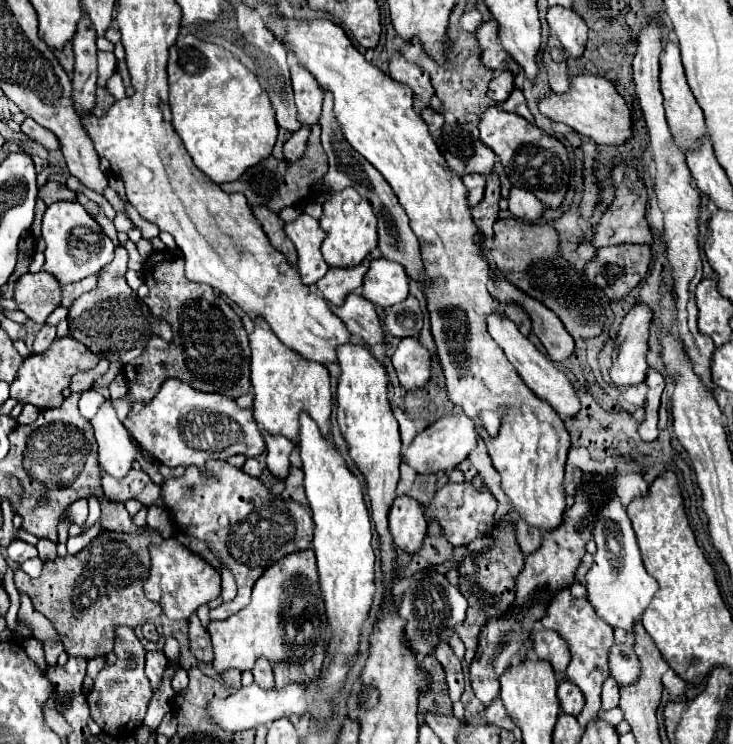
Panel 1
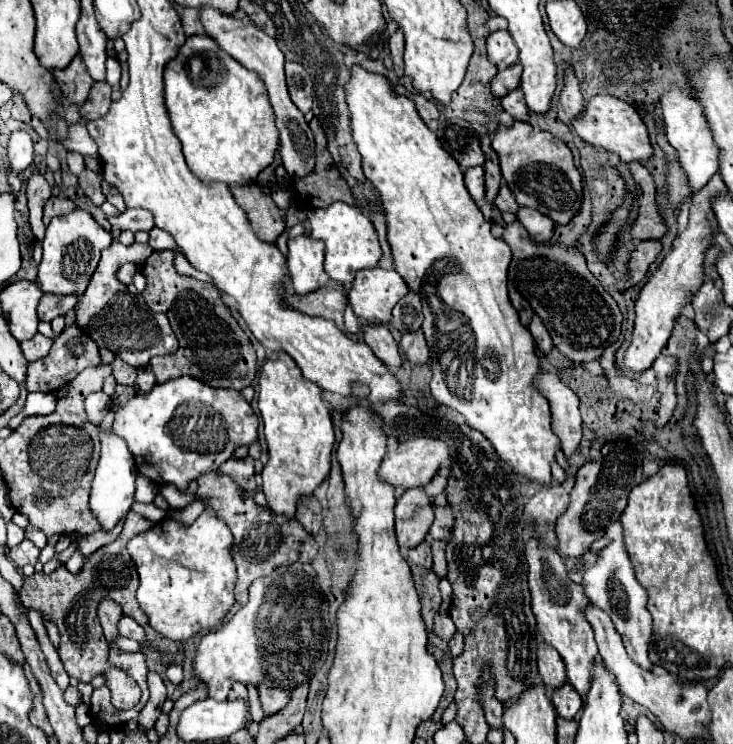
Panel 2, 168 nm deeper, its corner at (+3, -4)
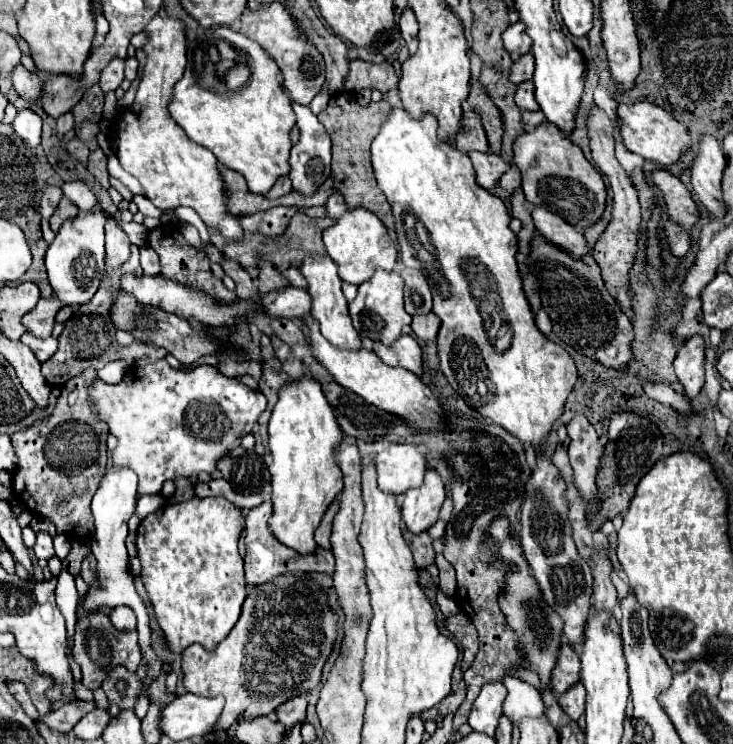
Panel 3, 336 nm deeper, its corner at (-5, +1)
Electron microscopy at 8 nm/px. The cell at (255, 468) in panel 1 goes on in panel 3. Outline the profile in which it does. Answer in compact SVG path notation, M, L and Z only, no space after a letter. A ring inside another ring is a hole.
M244 447L232 449L232 453L224 455L216 467L240 495L260 493L270 483L270 473L264 459Z

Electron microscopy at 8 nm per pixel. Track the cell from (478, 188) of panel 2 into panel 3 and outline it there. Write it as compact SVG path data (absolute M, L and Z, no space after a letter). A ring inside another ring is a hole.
M472 151L468 153L474 169L476 169L476 177L478 177L478 183L484 187L484 189L492 189L494 183L502 177L502 173L510 167L510 163L506 163L502 159L502 155L498 153L480 153L480 151Z

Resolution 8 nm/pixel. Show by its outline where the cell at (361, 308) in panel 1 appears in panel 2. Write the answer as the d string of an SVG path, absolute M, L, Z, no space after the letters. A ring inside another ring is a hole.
M362 324L362 334L364 342L372 348L372 352L388 366L398 368L402 362L402 356L398 352L398 346L390 334L390 330L384 324Z

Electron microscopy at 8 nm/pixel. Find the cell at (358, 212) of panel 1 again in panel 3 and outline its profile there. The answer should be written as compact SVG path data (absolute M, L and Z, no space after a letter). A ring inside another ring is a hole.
M338 191L332 193L332 197L328 199L328 203L324 207L328 211L328 217L336 219L336 225L324 231L324 245L326 245L326 253L336 261L338 277L342 281L360 285L360 283L368 281L376 269L394 271L396 261L398 261L398 245L396 245L396 241L390 239L388 229L374 213L370 213L362 207L348 209Z

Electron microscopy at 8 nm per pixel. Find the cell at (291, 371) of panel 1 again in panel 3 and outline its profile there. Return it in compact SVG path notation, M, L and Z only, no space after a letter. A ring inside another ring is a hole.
M298 379L282 387L280 399L270 417L268 435L272 451L270 475L274 503L274 513L268 519L268 525L280 543L298 553L314 553L318 549L318 543L314 541L316 525L320 525L324 509L328 509L342 491L342 473L334 461L334 447L340 443L342 431L314 379Z

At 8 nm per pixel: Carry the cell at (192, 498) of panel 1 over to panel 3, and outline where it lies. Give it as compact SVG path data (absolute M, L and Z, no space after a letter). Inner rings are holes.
M266 501L254 509L248 511L248 521L246 521L246 559L244 559L244 569L246 569L246 581L248 585L260 585L266 583L278 575L286 575L286 573L334 573L334 553L326 551L326 549L318 549L312 555L300 555L294 549L282 545L280 541L274 539L274 535L268 529L268 519L272 515L272 503Z

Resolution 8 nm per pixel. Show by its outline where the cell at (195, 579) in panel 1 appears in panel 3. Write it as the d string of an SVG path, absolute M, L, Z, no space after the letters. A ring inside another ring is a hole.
M224 497L170 503L142 519L136 537L138 557L142 561L142 581L172 653L182 653L192 643L200 643L206 651L214 651L220 639L224 639L236 625L240 607L246 599L244 561L238 553L238 539L244 529L244 519L244 509Z

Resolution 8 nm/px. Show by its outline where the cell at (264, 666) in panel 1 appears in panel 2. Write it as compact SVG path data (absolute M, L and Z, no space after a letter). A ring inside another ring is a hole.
M258 686L258 692L260 692L260 704L262 704L262 710L264 714L276 714L278 710L282 710L286 704L288 704L288 696L290 692L286 690L280 690L280 688L270 688L270 686Z

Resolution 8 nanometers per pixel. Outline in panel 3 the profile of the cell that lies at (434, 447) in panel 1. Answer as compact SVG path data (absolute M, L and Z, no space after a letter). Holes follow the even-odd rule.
M390 445L374 457L374 465L380 489L392 495L418 487L426 473L426 459L416 445Z

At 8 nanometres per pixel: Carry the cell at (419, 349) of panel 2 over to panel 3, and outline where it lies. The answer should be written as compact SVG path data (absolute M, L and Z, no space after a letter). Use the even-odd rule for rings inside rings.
M426 313L420 317L412 317L412 331L422 341L434 341L440 329L440 319L434 313Z

